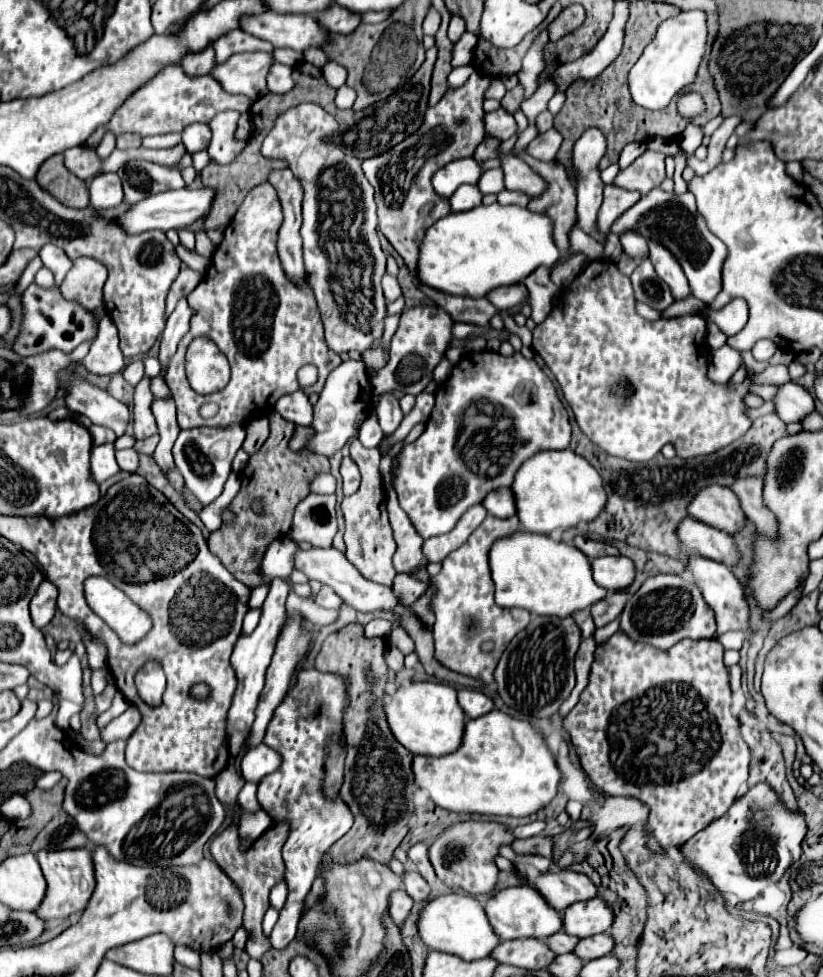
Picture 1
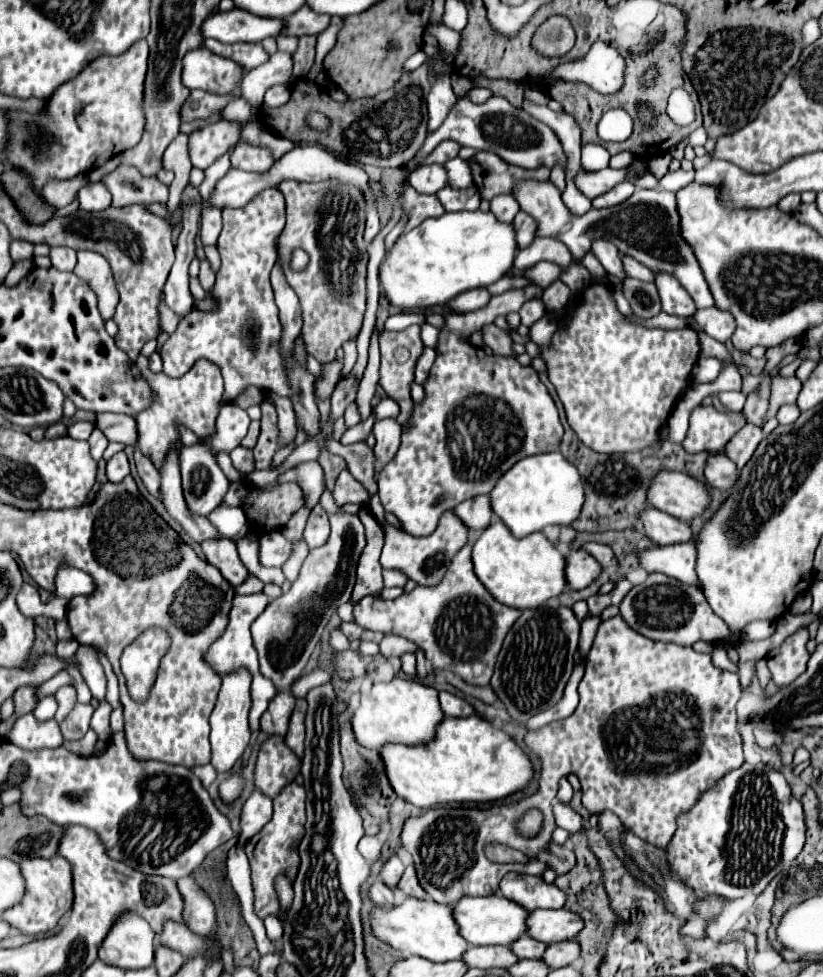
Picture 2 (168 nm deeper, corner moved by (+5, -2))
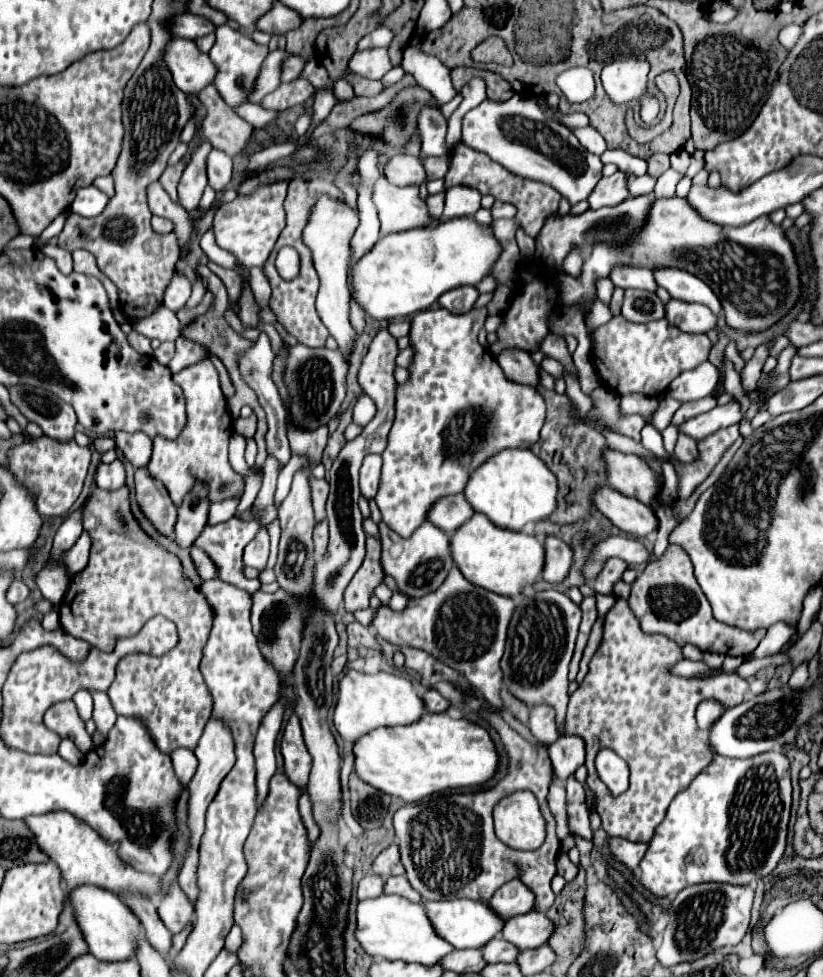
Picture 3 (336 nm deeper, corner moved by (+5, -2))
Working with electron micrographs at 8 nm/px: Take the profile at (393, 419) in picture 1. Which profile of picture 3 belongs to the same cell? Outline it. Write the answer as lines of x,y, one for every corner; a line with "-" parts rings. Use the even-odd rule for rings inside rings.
380,454
366,456
366,460
360,468
360,494
366,500
372,500
376,496
376,490
380,484
380,468
382,468

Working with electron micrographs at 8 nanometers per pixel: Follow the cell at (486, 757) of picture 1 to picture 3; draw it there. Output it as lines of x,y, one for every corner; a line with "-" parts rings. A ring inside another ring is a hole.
424,714
406,726
374,728
354,742
352,752
354,772
362,782
408,804
446,788
484,784
498,768
488,732
470,720
454,720
446,714

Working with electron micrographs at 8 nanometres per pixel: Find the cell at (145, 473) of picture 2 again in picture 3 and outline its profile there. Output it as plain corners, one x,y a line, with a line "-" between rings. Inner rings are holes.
146,468
136,470
136,502
142,514
150,520
150,524
164,536
174,536
174,524
178,510
172,504
170,496
166,496
166,488
158,484

